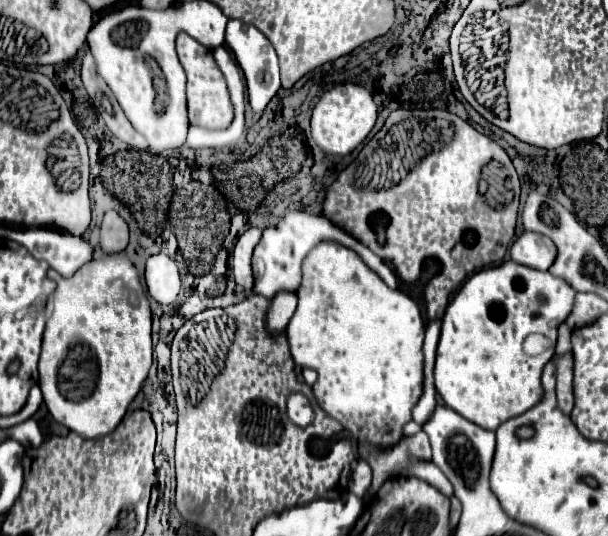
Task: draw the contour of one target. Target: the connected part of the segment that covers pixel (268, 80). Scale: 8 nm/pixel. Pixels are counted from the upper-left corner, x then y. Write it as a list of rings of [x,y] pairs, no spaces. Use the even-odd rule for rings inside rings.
[[[228,20],[228,26],[226,26],[226,44],[234,52],[240,68],[244,70],[246,86],[248,86],[248,100],[250,100],[252,110],[254,112],[264,112],[266,104],[280,90],[280,72],[278,72],[276,50],[272,48],[270,40],[256,26],[250,26],[250,24],[242,22],[242,20]]]

